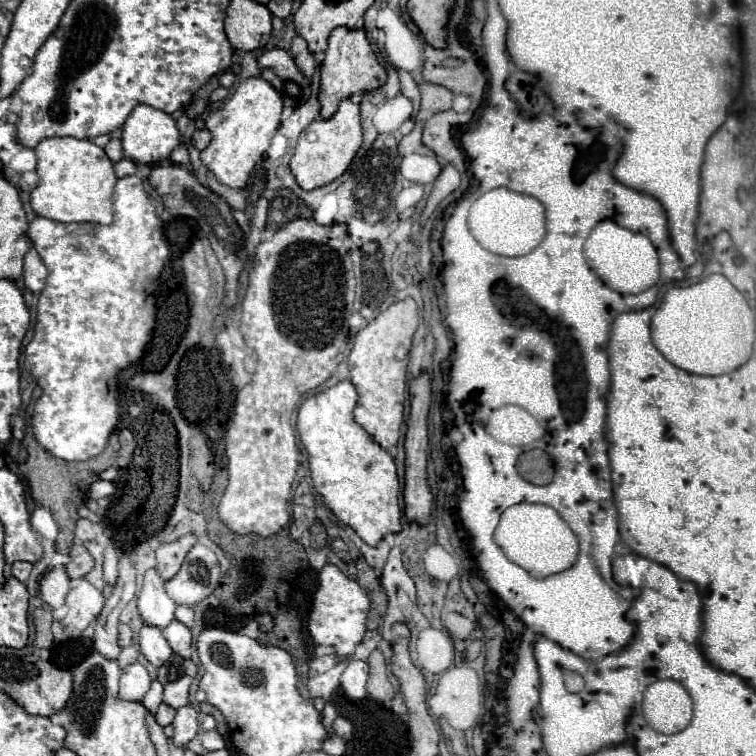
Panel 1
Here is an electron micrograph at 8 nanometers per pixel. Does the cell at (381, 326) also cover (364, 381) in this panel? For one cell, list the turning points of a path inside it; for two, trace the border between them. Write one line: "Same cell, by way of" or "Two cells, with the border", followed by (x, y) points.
Same cell, by way of (372, 354)

